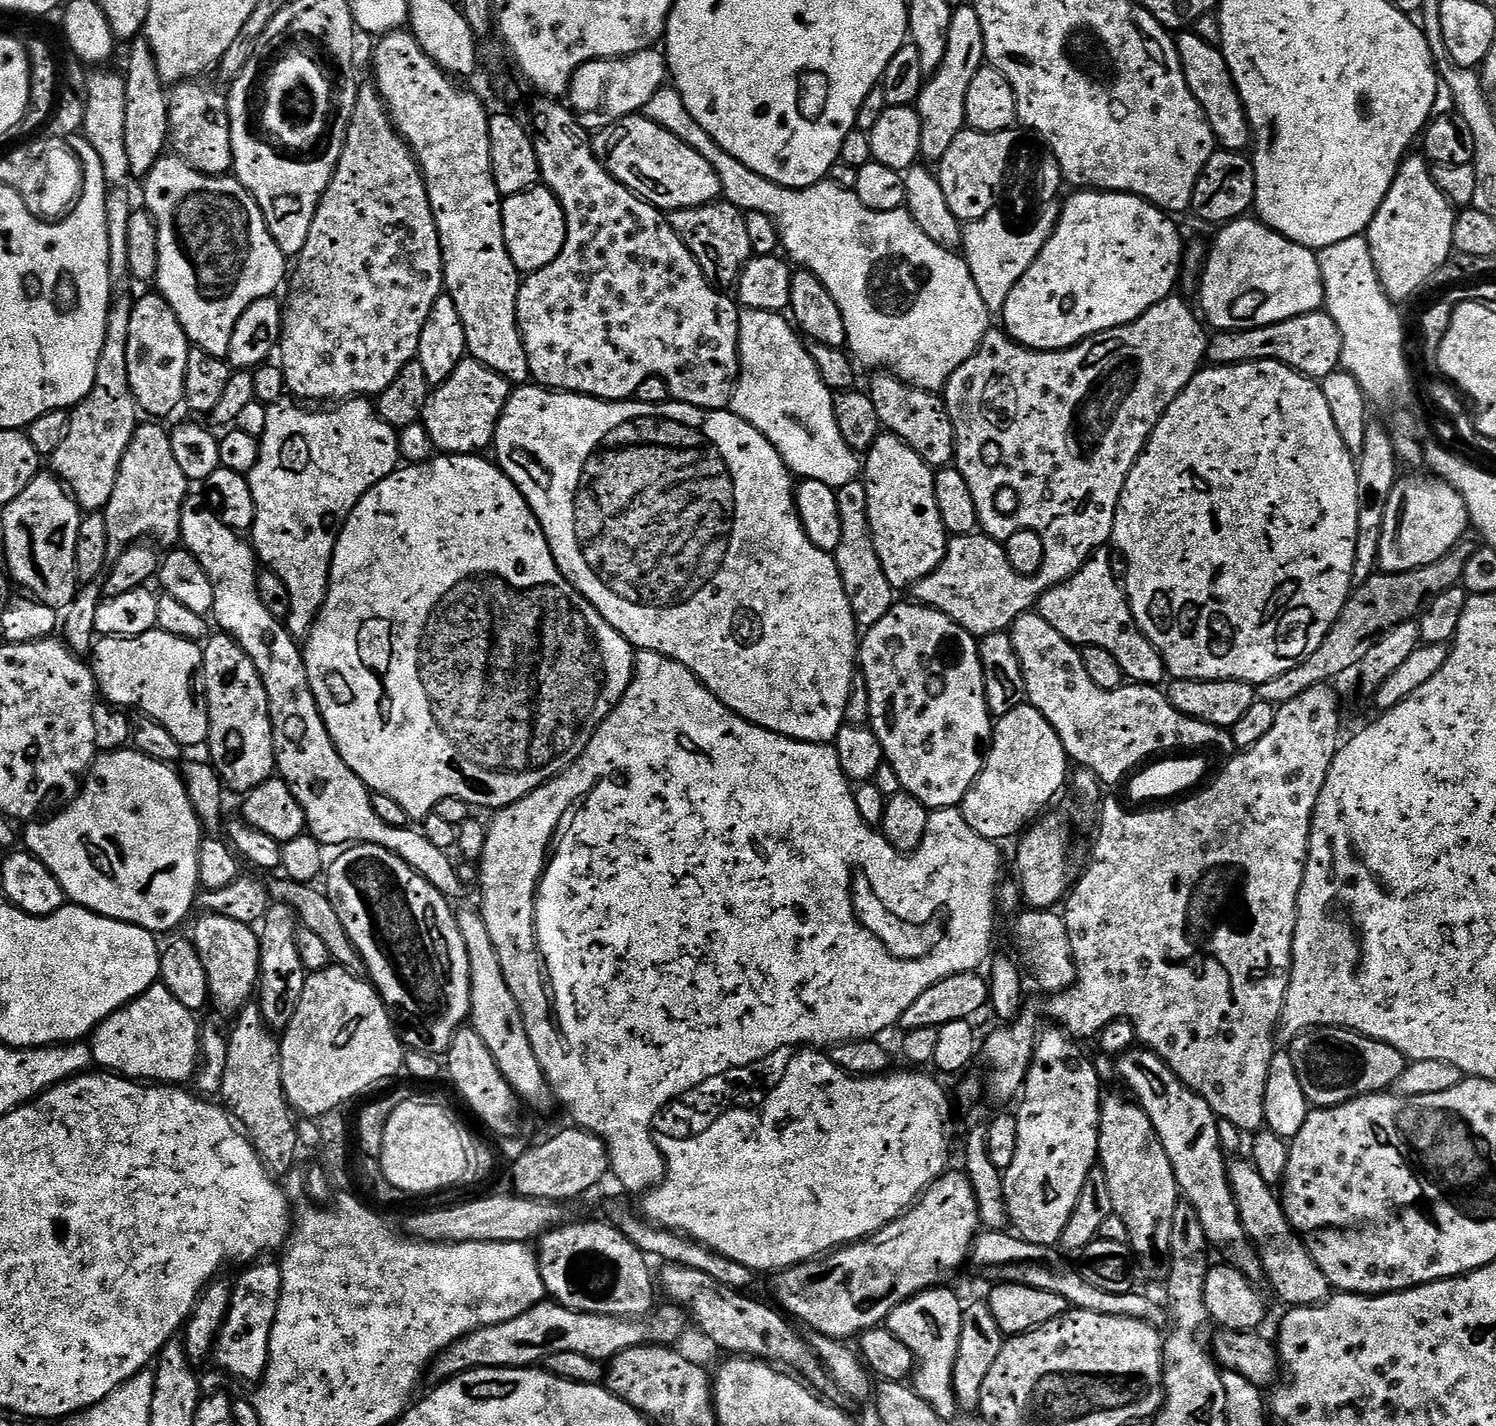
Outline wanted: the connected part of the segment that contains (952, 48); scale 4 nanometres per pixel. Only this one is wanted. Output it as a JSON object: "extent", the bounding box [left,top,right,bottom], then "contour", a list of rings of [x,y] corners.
{"extent":[914,7,985,162],"contour":[[[957,7],[950,18],[950,39],[946,42],[946,58],[942,58],[940,69],[931,73],[930,79],[920,89],[920,98],[914,105],[922,122],[920,155],[925,161],[939,162],[946,150],[950,150],[950,142],[954,142],[954,138],[958,138],[958,134],[964,131],[966,93],[970,91],[970,82],[974,82],[974,74],[978,74],[985,60],[982,22],[978,22],[975,8]]]}

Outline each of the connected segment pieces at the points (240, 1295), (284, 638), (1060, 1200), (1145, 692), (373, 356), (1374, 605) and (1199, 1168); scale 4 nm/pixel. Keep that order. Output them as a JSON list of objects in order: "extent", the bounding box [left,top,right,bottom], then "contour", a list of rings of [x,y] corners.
[{"extent":[214,1262,282,1382],"contour":[[[256,1262],[245,1267],[232,1285],[230,1310],[224,1319],[222,1330],[216,1339],[214,1360],[224,1372],[240,1380],[259,1382],[264,1378],[270,1354],[270,1334],[274,1330],[274,1318],[278,1314],[278,1302],[282,1298],[282,1274],[280,1264]]]},{"extent":[180,495,466,902],"contour":[[[189,495],[184,501],[184,510],[182,512],[182,522],[180,523],[180,539],[183,547],[188,549],[198,562],[202,562],[202,570],[210,578],[214,586],[214,606],[211,615],[216,616],[220,623],[219,631],[221,633],[233,636],[246,654],[256,666],[266,686],[266,696],[270,706],[270,718],[272,719],[272,733],[276,739],[276,772],[279,779],[284,780],[292,787],[292,793],[298,798],[298,804],[302,806],[306,818],[308,819],[307,831],[315,838],[319,844],[331,846],[331,844],[340,844],[339,846],[351,846],[354,844],[377,844],[380,848],[390,850],[402,862],[406,862],[426,882],[430,882],[437,888],[449,902],[457,902],[464,896],[466,886],[460,877],[460,869],[457,861],[452,861],[445,849],[434,846],[430,838],[426,838],[423,831],[414,830],[415,827],[395,828],[386,826],[382,818],[374,812],[372,805],[373,793],[361,782],[358,774],[342,762],[330,734],[326,730],[326,722],[318,710],[318,702],[310,690],[310,678],[306,674],[304,665],[304,653],[297,637],[288,633],[287,627],[274,615],[266,606],[262,606],[262,598],[258,594],[258,557],[249,541],[243,535],[230,526],[226,526],[216,517],[216,513],[206,503],[203,495]]]},{"extent":[1003,1026,1102,1246],"contour":[[[1052,1026],[1049,1032],[1041,1031],[1039,1033],[1032,1054],[1032,1064],[1028,1067],[1022,1095],[1018,1100],[1020,1109],[1015,1109],[1014,1112],[1016,1125],[1018,1126],[1018,1146],[1014,1150],[1014,1162],[1010,1162],[1010,1166],[1003,1169],[1005,1206],[1008,1208],[1008,1219],[1011,1227],[1015,1229],[1021,1240],[1029,1240],[1031,1244],[1047,1244],[1052,1246],[1059,1241],[1061,1234],[1064,1232],[1066,1222],[1070,1222],[1070,1214],[1074,1214],[1074,1206],[1078,1206],[1078,1194],[1082,1194],[1082,1186],[1086,1182],[1090,1170],[1097,1167],[1098,1164],[1100,1154],[1100,1110],[1102,1107],[1102,1091],[1100,1092],[1100,1089],[1102,1089],[1102,1083],[1099,1080],[1098,1074],[1095,1073],[1093,1057],[1091,1055],[1087,1056],[1076,1044],[1079,1043],[1073,1037],[1056,1026]]]},{"extent":[1010,611,1238,785],"contour":[[[1035,611],[1023,612],[1012,624],[1010,635],[1022,666],[1027,703],[1037,708],[1046,718],[1046,722],[1054,726],[1069,761],[1073,765],[1080,764],[1076,766],[1083,771],[1092,772],[1099,778],[1101,785],[1116,784],[1120,779],[1123,781],[1129,773],[1139,769],[1145,762],[1177,750],[1207,750],[1217,757],[1224,756],[1223,758],[1237,755],[1238,749],[1229,729],[1195,720],[1174,710],[1167,695],[1159,687],[1135,682],[1125,683],[1123,688],[1114,690],[1102,690],[1102,686],[1094,686],[1094,682],[1090,682],[1090,674],[1086,674],[1082,666],[1081,649],[1062,638],[1062,634],[1058,634],[1058,630],[1054,630],[1054,626],[1050,626],[1050,622],[1046,622]]]},{"extent":[278,99,444,402],"contour":[[[361,99],[354,110],[352,125],[348,127],[348,137],[336,172],[332,175],[332,181],[324,191],[323,198],[320,199],[320,205],[314,214],[314,222],[310,222],[310,238],[306,238],[306,246],[301,250],[295,264],[296,273],[293,276],[291,273],[290,276],[290,280],[293,280],[293,296],[292,301],[286,304],[286,323],[278,349],[278,363],[284,372],[285,389],[300,402],[332,399],[332,401],[343,402],[353,398],[379,397],[380,393],[386,390],[386,386],[390,386],[390,382],[394,382],[394,378],[402,374],[402,366],[417,359],[422,326],[426,326],[426,318],[430,318],[430,310],[434,310],[434,302],[444,292],[444,259],[440,249],[440,235],[430,206],[428,191],[424,185],[424,175],[420,172],[420,165],[417,164],[411,148],[392,123],[388,109],[382,106],[379,99]]]},{"extent":[1255,543,1477,706],"contour":[[[1468,543],[1454,545],[1445,556],[1438,558],[1438,562],[1430,562],[1430,566],[1405,572],[1381,571],[1359,585],[1349,595],[1322,646],[1318,646],[1318,650],[1306,657],[1301,664],[1294,666],[1294,670],[1286,670],[1286,674],[1270,678],[1270,682],[1255,685],[1257,700],[1279,706],[1298,698],[1298,694],[1306,694],[1306,690],[1314,686],[1331,685],[1335,676],[1340,676],[1351,668],[1352,671],[1359,669],[1362,658],[1366,658],[1366,650],[1370,650],[1370,646],[1374,646],[1374,642],[1378,642],[1382,634],[1394,630],[1394,626],[1402,622],[1416,620],[1434,602],[1434,598],[1446,594],[1446,590],[1461,583],[1466,564],[1477,549],[1475,543]]]},{"extent":[1115,1046,1264,1282],"contour":[[[1143,1046],[1133,1047],[1125,1052],[1123,1056],[1115,1061],[1115,1066],[1119,1079],[1121,1081],[1124,1079],[1128,1083],[1129,1090],[1133,1092],[1131,1095],[1135,1097],[1144,1113],[1150,1118],[1150,1122],[1154,1126],[1154,1130],[1172,1163],[1172,1169],[1176,1175],[1176,1185],[1180,1187],[1183,1199],[1188,1200],[1190,1206],[1194,1206],[1194,1210],[1198,1214],[1198,1222],[1202,1222],[1202,1230],[1206,1230],[1209,1245],[1213,1249],[1217,1248],[1224,1255],[1221,1257],[1233,1268],[1238,1269],[1248,1280],[1253,1282],[1263,1281],[1264,1267],[1260,1265],[1260,1258],[1256,1254],[1256,1249],[1252,1246],[1252,1241],[1248,1239],[1246,1230],[1240,1225],[1238,1206],[1228,1181],[1226,1155],[1220,1145],[1218,1134],[1220,1120],[1216,1113],[1200,1095],[1182,1083],[1178,1078],[1178,1074],[1174,1074],[1174,1070],[1170,1070],[1170,1066],[1161,1056],[1148,1051]]]}]

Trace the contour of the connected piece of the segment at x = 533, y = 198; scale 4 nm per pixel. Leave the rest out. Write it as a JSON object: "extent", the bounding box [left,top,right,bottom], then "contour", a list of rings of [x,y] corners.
{"extent":[502,186,566,274],"contour":[[[533,186],[524,192],[503,197],[502,230],[506,238],[506,250],[514,262],[516,271],[531,274],[550,266],[566,242],[566,218],[558,198],[549,188]]]}

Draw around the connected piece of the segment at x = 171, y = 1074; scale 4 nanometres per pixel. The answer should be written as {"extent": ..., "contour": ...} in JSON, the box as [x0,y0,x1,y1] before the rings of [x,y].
{"extent":[90,982,202,1086],"contour":[[[157,982],[152,984],[150,990],[146,990],[136,1000],[131,1000],[124,1008],[119,1008],[110,1018],[106,1018],[99,1026],[96,1027],[96,1031],[92,1033],[90,1037],[90,1047],[92,1050],[92,1059],[97,1065],[101,1064],[101,1069],[107,1070],[109,1073],[117,1076],[124,1077],[125,1080],[134,1080],[137,1082],[155,1082],[160,1086],[184,1086],[195,1077],[198,1071],[198,1065],[201,1061],[200,1058],[200,1034],[202,1031],[201,1021],[198,1019],[197,1013],[190,1011],[186,1006],[182,1006],[182,1002],[178,1002],[178,998],[174,998],[174,994],[170,994],[170,990],[164,985],[163,982]]]}

